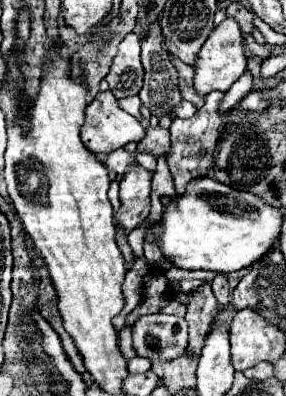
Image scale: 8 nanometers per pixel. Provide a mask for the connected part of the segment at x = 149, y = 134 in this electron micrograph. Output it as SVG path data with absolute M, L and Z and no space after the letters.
M160 126L158 128L148 128L144 140L138 142L138 150L136 152L142 152L142 150L152 152L156 158L166 154L170 150L170 134L168 134L168 130L160 128Z

